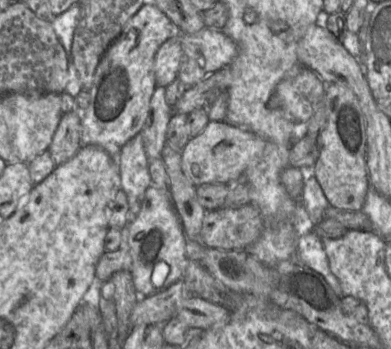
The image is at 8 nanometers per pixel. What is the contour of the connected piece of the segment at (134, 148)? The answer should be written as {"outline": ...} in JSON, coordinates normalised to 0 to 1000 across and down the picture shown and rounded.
{"outline":[[[358,381],[345,387],[309,424],[302,461],[307,536],[325,559],[330,602],[325,639],[353,619],[376,539],[389,527],[381,496],[379,450]]]}

